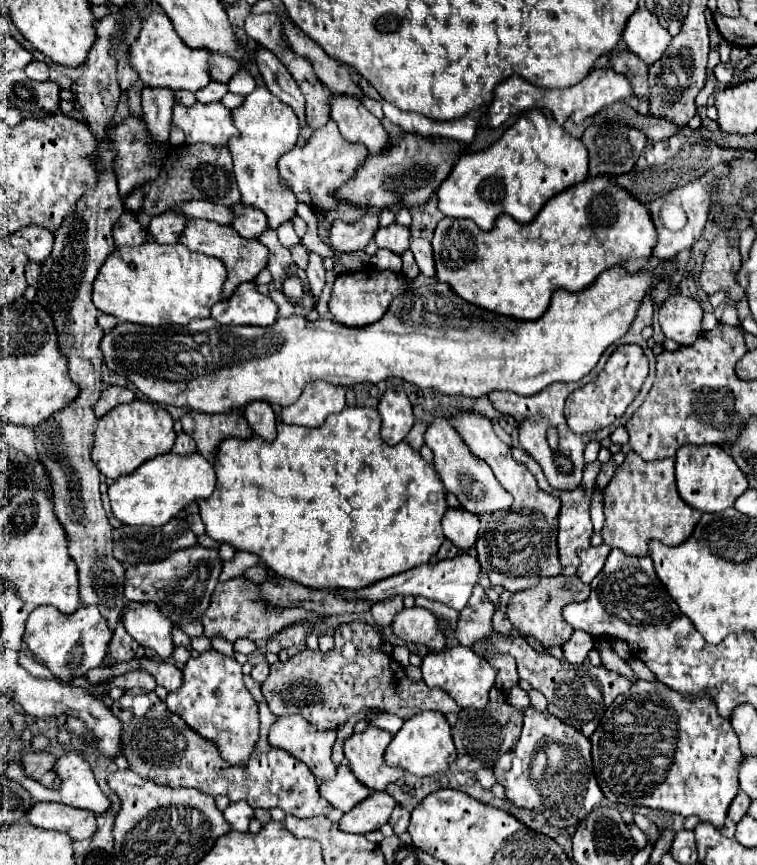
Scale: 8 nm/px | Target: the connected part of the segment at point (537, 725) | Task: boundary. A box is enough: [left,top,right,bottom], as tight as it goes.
[493,708,603,828]

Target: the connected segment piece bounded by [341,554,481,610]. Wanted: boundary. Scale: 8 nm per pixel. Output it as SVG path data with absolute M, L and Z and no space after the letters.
M459 554L451 560L441 560L437 562L435 566L431 564L425 564L425 566L417 566L417 568L411 568L403 574L397 574L397 576L391 576L387 580L381 580L373 586L367 586L363 590L357 590L357 592L341 592L345 594L347 598L353 598L353 596L359 596L359 598L369 598L371 602L379 602L379 600L385 600L389 596L395 596L395 594L401 594L401 596L425 596L429 600L437 600L441 604L447 604L455 610L463 610L471 592L473 592L473 586L479 582L479 576L481 576L481 568L477 564L479 560L471 554Z

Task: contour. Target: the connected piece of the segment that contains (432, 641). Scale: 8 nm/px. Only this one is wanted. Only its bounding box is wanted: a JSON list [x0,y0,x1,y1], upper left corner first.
[391,606,445,650]

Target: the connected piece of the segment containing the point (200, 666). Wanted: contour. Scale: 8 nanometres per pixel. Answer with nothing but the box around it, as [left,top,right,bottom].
[165,649,259,764]

